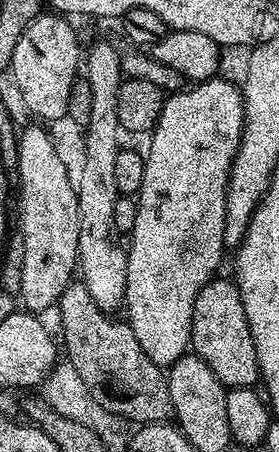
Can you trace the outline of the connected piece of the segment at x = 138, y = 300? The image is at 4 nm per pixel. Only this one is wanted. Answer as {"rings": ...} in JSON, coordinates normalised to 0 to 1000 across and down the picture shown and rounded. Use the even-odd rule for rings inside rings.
{"rings":[[[789,175],[720,177],[591,219],[581,252],[538,294],[545,312],[523,325],[516,350],[523,387],[484,436],[495,491],[480,491],[480,509],[466,515],[473,542],[452,549],[452,715],[480,730],[480,748],[495,748],[495,765],[509,765],[523,792],[577,810],[616,808],[677,777],[695,659],[710,659],[710,642],[785,604],[774,600],[810,551],[803,493],[817,396],[832,383],[832,354],[875,305],[875,208],[849,188],[842,195],[824,179]]]}

